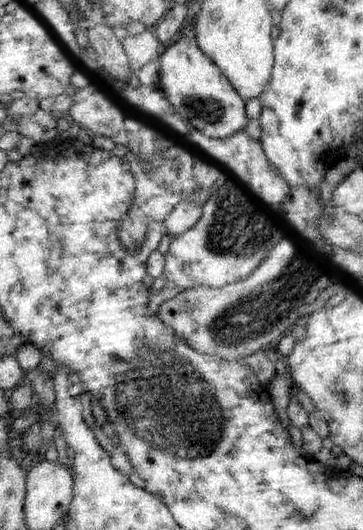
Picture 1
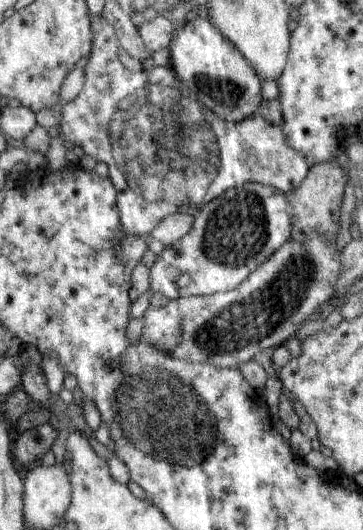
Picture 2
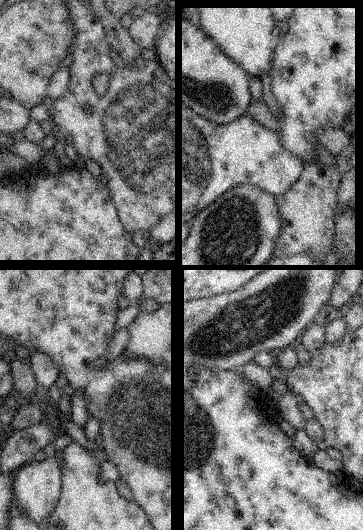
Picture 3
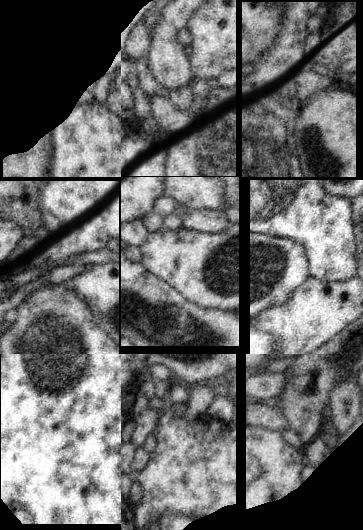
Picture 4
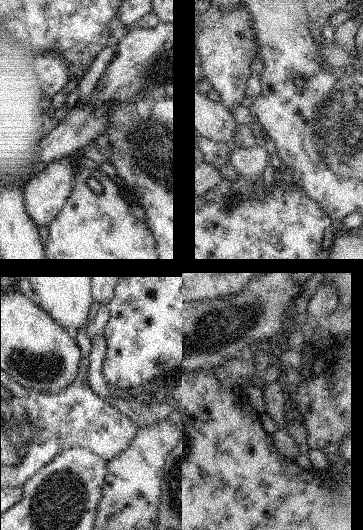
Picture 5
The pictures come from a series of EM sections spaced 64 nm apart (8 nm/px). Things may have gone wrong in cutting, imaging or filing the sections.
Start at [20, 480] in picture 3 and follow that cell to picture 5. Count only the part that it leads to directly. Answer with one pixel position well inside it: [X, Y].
[45, 194]

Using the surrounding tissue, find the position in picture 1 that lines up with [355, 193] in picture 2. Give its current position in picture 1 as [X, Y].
[337, 211]

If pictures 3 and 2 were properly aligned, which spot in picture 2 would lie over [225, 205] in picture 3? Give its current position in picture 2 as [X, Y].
[233, 198]

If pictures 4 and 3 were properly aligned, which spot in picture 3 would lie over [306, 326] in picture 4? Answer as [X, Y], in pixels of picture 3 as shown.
[309, 231]

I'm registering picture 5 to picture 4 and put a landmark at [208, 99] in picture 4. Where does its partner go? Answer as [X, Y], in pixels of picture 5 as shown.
[256, 117]

